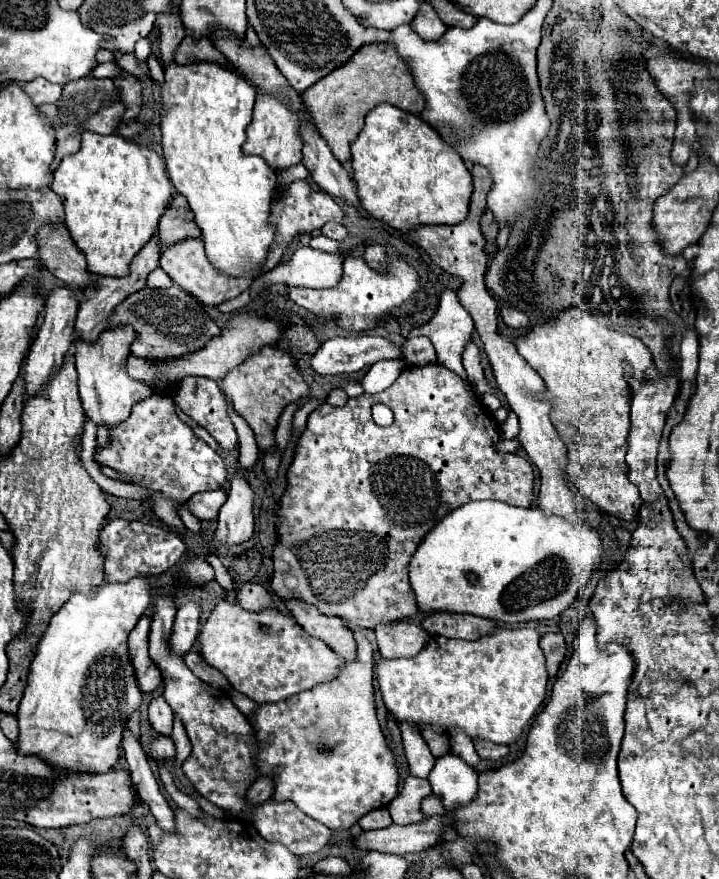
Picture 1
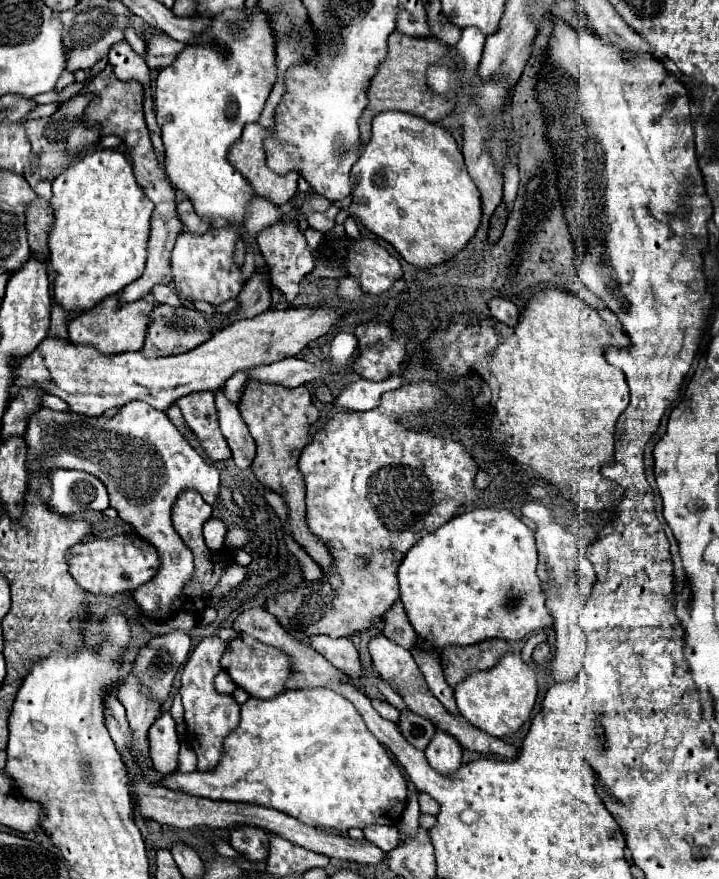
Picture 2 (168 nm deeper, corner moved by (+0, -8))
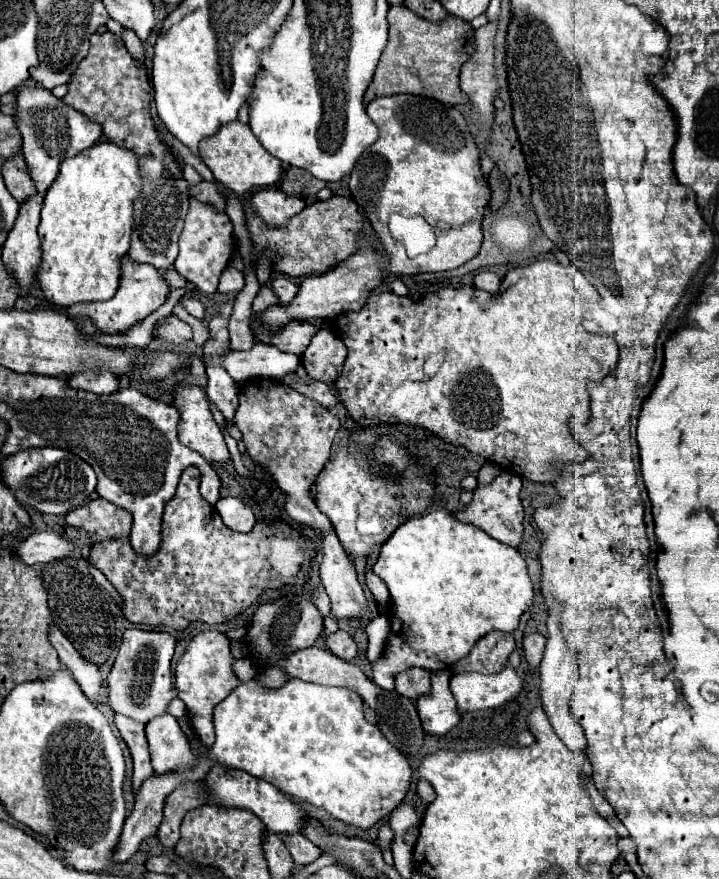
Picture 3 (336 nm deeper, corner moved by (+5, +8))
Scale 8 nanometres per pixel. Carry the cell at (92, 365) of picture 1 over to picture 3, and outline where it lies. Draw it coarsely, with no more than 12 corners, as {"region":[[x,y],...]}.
{"region":[[124,256],[116,294],[74,304],[70,318],[120,334],[164,304],[170,288]]}

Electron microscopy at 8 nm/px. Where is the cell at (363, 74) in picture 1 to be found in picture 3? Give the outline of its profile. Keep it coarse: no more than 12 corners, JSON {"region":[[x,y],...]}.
{"region":[[388,10],[382,52],[364,104],[420,94],[464,104],[460,64],[474,30]]}

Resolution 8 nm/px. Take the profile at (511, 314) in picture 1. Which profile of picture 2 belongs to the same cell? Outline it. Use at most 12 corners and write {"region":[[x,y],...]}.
{"region":[[491,298],[491,316],[507,326],[517,324],[517,306],[505,298]]}

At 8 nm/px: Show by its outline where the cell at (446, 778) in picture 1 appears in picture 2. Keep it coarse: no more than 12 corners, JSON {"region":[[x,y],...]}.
{"region":[[435,730],[425,756],[441,774],[461,768],[461,744]]}

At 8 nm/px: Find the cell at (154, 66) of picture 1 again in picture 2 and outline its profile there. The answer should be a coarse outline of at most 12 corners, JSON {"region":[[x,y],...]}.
{"region":[[128,24],[124,37],[130,46],[145,57],[145,42]]}

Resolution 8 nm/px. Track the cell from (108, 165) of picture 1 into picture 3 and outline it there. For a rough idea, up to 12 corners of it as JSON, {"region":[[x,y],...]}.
{"region":[[96,142],[44,196],[38,282],[68,308],[114,296],[136,154]]}

